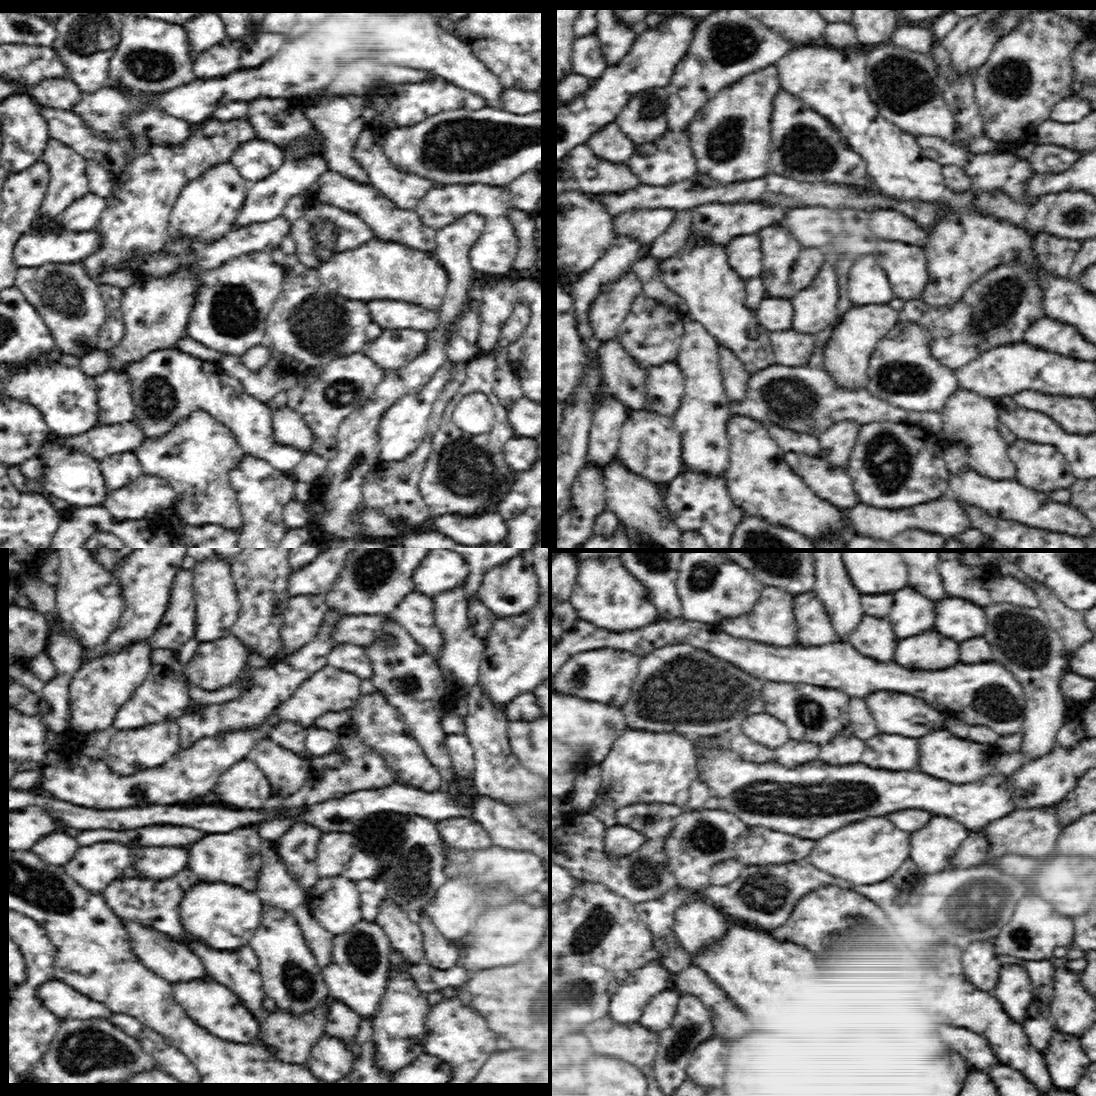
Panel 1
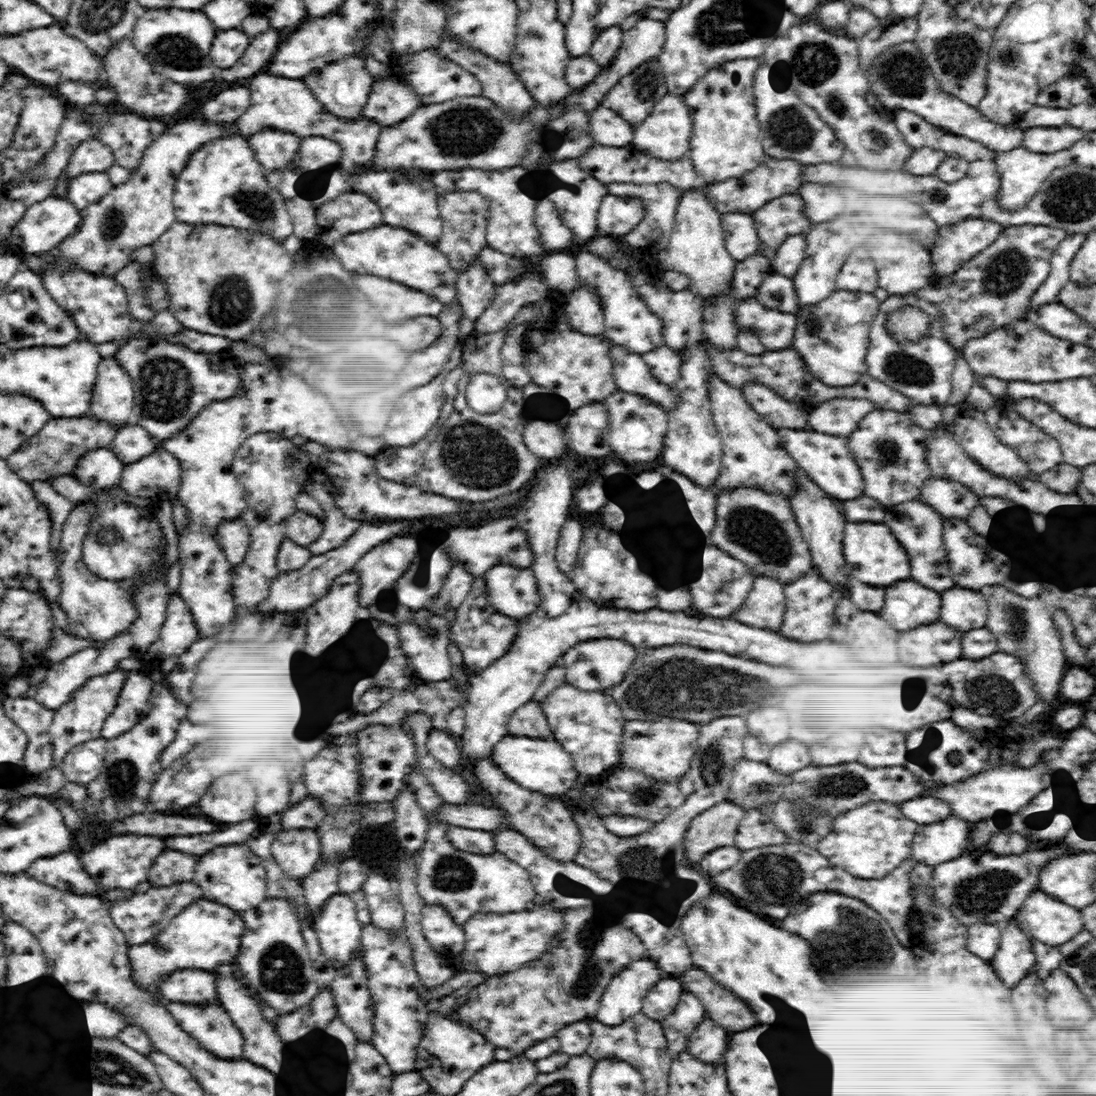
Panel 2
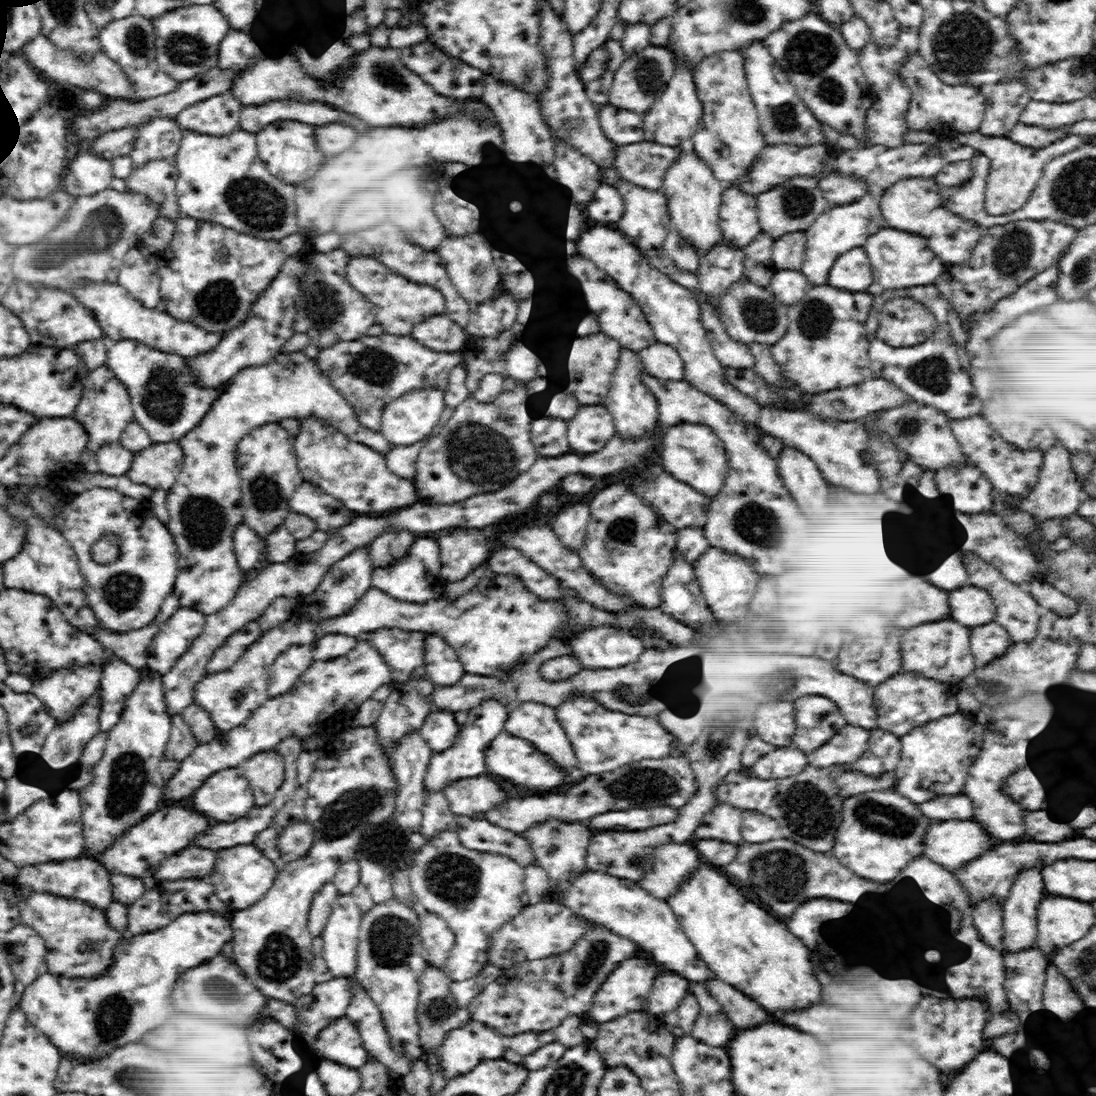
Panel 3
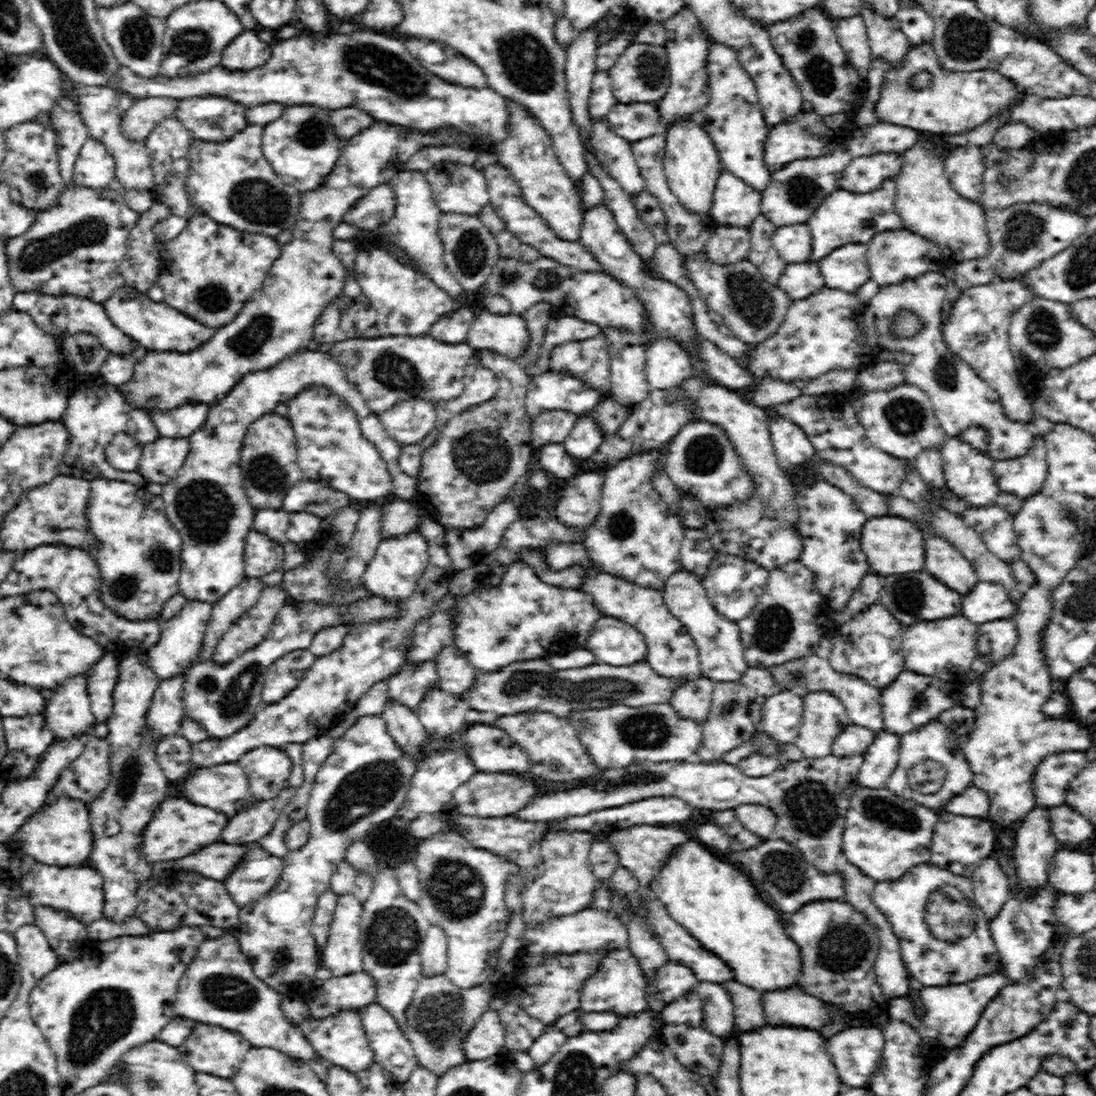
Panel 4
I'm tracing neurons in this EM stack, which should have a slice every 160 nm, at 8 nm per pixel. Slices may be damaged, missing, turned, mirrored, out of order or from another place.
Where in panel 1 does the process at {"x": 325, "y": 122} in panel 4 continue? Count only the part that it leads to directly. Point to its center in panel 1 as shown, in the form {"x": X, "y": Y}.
{"x": 255, "y": 160}

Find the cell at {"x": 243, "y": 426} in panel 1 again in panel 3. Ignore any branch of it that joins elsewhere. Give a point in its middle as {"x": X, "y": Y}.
{"x": 166, "y": 402}

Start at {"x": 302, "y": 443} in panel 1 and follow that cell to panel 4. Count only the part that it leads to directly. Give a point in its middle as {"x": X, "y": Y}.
{"x": 207, "y": 504}

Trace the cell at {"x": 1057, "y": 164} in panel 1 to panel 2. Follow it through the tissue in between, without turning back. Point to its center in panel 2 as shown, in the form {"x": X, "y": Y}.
{"x": 1038, "y": 140}

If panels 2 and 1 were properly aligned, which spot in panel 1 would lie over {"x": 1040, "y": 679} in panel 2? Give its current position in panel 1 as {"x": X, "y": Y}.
{"x": 1043, "y": 684}

